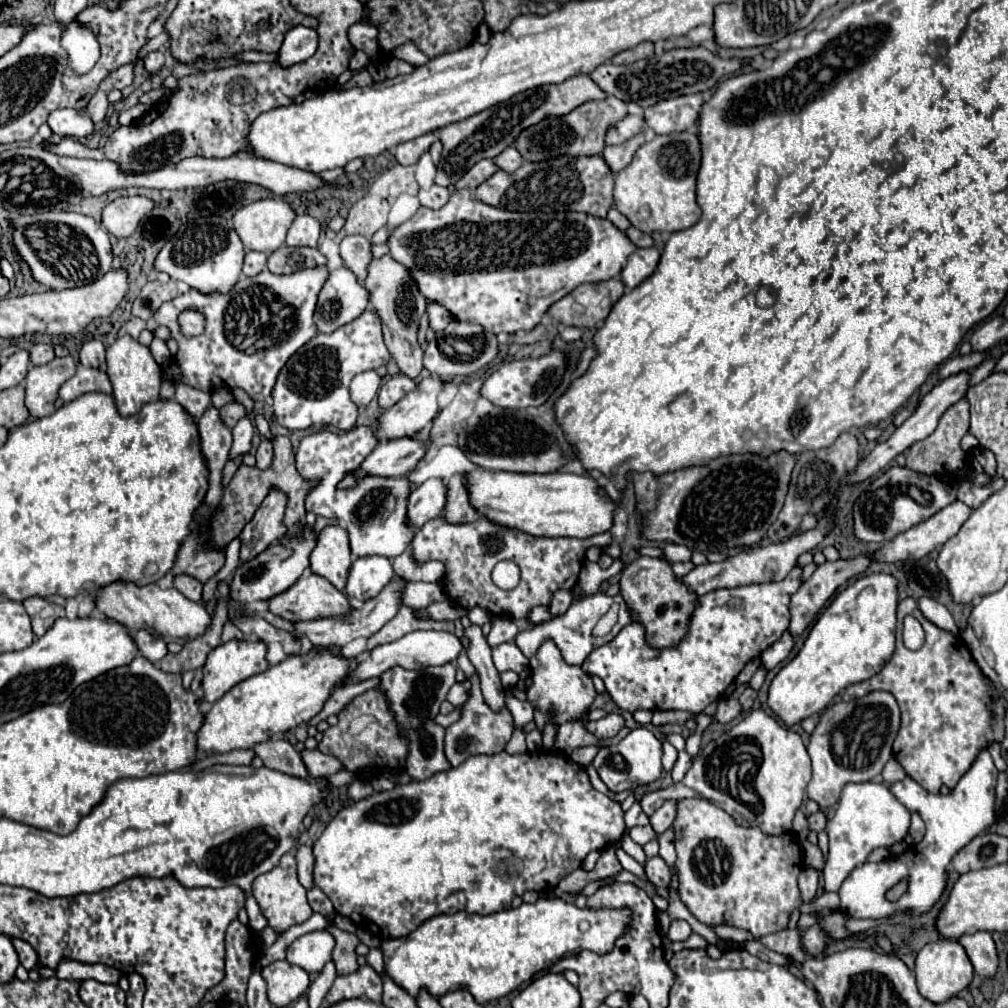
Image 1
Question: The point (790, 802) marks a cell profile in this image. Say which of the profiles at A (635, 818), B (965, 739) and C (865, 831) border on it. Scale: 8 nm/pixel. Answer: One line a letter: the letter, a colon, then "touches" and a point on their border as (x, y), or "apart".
A: touches (642, 809)
B: apart
C: apart

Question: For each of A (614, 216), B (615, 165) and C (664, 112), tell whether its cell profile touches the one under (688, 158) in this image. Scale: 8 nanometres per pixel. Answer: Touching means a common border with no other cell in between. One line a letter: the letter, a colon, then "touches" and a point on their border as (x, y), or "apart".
A: touches (622, 214)
B: touches (632, 157)
C: touches (668, 133)

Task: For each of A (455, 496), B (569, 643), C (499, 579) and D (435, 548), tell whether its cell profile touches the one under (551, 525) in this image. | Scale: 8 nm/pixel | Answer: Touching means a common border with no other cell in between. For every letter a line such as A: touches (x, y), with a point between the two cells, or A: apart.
A: touches (468, 497)
B: apart
C: apart
D: touches (540, 536)

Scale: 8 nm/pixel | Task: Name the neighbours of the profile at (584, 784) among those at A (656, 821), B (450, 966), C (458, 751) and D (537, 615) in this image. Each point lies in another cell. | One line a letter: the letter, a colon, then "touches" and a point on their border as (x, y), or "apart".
A: apart
B: touches (445, 913)
C: touches (477, 755)
D: apart

